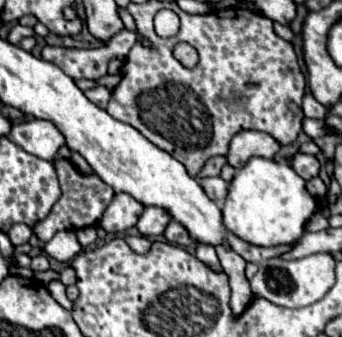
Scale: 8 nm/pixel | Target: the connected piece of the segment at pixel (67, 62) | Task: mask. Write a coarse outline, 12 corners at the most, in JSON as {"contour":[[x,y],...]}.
{"contour":[[125,45],[43,47],[41,57],[71,79],[99,79]]}

